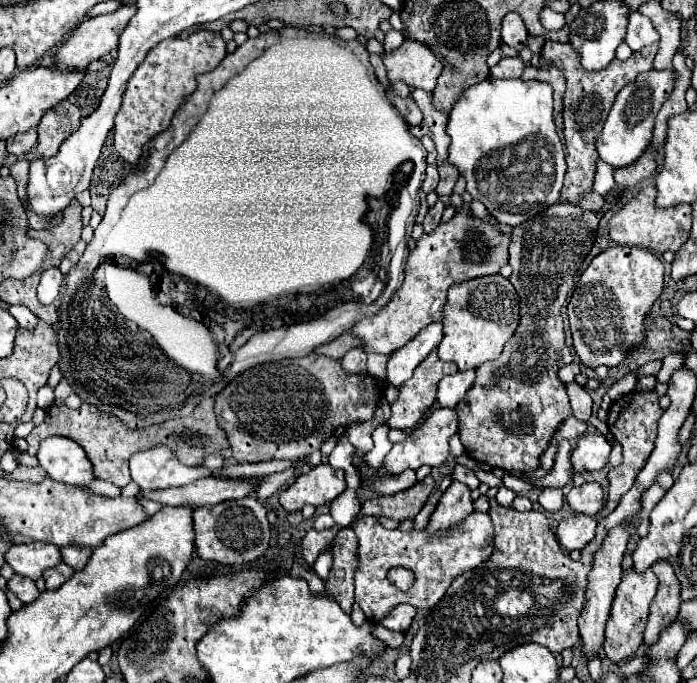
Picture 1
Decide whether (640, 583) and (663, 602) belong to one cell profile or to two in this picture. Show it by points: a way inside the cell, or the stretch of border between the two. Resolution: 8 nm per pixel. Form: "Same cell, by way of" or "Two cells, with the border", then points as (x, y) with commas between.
Two cells, with the border (644, 642), (644, 631), (648, 622), (650, 605), (653, 601), (653, 598), (655, 597), (658, 588), (657, 577), (655, 576), (653, 570), (651, 569)

